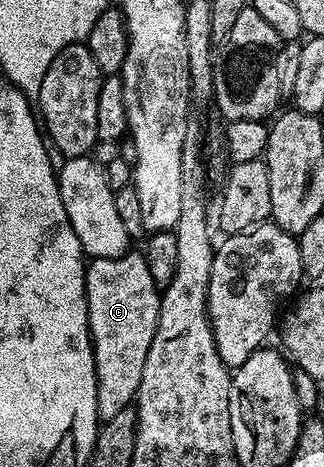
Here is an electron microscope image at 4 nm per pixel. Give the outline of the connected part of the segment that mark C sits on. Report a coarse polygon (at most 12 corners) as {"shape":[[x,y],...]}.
{"shape":[[145,253],[86,268],[98,417],[138,397],[160,291]]}

